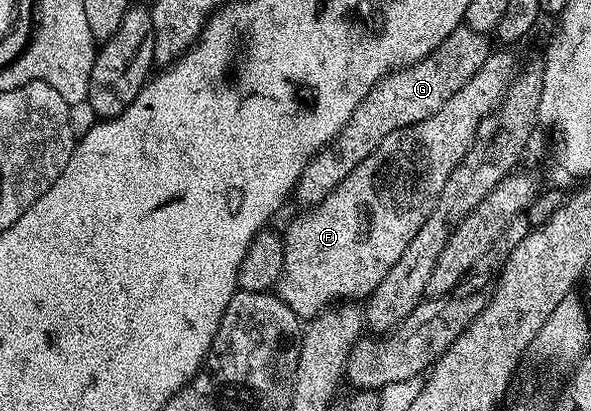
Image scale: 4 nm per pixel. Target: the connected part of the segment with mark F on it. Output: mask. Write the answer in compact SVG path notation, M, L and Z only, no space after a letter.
M490 52L487 63L483 63L480 71L475 75L471 75L471 79L467 79L467 83L463 83L463 87L459 87L459 91L455 91L455 95L451 95L451 99L447 99L447 103L443 103L443 107L439 111L435 111L435 115L431 115L419 123L399 127L399 131L391 131L391 135L387 135L387 139L379 142L375 147L375 151L371 151L371 155L367 155L367 159L363 159L363 163L359 163L359 167L355 167L355 171L351 171L351 175L347 175L347 179L343 179L343 183L336 185L317 205L312 206L308 211L302 212L305 213L302 217L295 218L286 229L283 229L285 239L283 271L281 272L281 278L276 283L275 295L280 301L287 303L287 307L291 307L291 311L295 311L297 317L312 319L318 313L328 309L331 303L341 303L346 299L368 298L369 294L383 279L383 275L387 275L387 271L391 271L391 267L395 267L395 262L403 255L403 251L407 251L407 243L411 243L411 239L415 239L419 227L423 227L427 215L431 215L431 211L439 199L439 191L443 191L443 183L447 183L447 175L451 175L453 168L467 155L467 151L477 134L477 129L481 126L481 120L496 109L502 97L505 96L505 92L509 90L509 84L513 82L513 78L519 72L519 64L517 65L516 59L509 54L512 52L501 52L505 53Z

